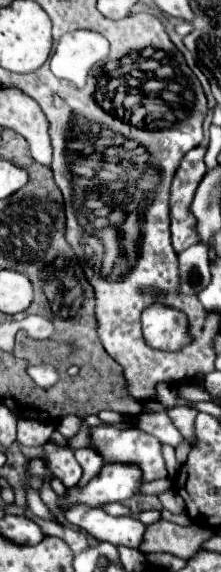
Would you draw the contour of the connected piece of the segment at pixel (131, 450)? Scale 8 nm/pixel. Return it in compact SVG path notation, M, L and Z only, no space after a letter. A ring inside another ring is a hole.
M90 427L92 447L96 447L108 461L136 463L144 471L144 481L168 477L158 439L138 427Z

